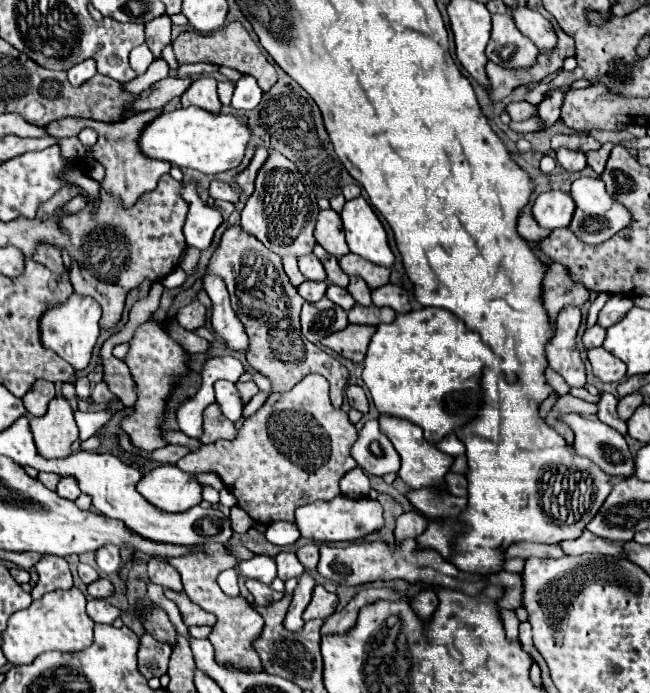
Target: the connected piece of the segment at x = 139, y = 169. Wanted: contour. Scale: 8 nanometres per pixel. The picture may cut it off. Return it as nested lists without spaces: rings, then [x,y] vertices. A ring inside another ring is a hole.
[[[148,110],[148,112],[140,112],[134,114],[122,122],[114,122],[114,124],[106,124],[98,120],[84,120],[84,118],[62,118],[46,125],[49,135],[57,138],[69,137],[69,132],[77,131],[82,128],[92,128],[98,132],[98,142],[92,146],[94,158],[106,168],[106,176],[100,182],[100,186],[110,194],[116,196],[120,200],[120,204],[124,208],[134,206],[136,200],[144,194],[150,192],[158,186],[158,180],[170,172],[170,164],[168,162],[160,162],[160,160],[152,160],[140,154],[138,146],[136,146],[136,138],[140,134],[140,130],[160,114],[160,110]]]

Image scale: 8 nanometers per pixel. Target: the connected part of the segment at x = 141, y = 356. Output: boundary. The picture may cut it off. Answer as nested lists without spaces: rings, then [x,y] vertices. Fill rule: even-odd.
[[[148,320],[136,330],[134,338],[130,340],[130,352],[126,354],[124,362],[128,364],[132,378],[138,386],[138,402],[134,406],[134,414],[122,420],[122,430],[130,434],[132,444],[138,448],[144,450],[162,448],[166,446],[166,442],[160,438],[160,416],[164,412],[164,398],[170,392],[168,386],[172,384],[172,380],[186,372],[184,350],[162,330],[160,324],[156,324],[156,320]]]

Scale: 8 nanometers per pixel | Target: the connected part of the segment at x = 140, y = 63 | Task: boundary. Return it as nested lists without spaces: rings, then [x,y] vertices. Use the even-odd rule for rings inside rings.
[[[140,44],[130,52],[130,66],[138,76],[146,72],[146,68],[152,64],[152,60],[154,60],[152,50],[146,48],[146,44]]]

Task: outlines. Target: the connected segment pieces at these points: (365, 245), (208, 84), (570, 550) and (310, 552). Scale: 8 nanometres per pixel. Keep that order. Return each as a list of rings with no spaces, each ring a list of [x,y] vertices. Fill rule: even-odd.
[[[362,198],[348,200],[344,210],[340,212],[344,232],[346,232],[346,242],[350,246],[350,252],[380,264],[384,268],[394,266],[394,252],[388,244],[388,234],[372,210],[372,206]]]
[[[198,78],[190,84],[190,88],[182,94],[182,106],[200,106],[208,112],[220,112],[222,104],[216,94],[216,80],[214,78]]]
[[[584,530],[580,538],[576,540],[564,540],[560,544],[556,544],[564,550],[564,554],[572,554],[572,556],[580,556],[586,552],[594,552],[594,554],[604,554],[604,556],[620,556],[622,554],[622,546],[614,544],[614,542],[606,542],[598,536],[594,536],[592,532]]]
[[[310,544],[310,546],[300,548],[300,550],[296,552],[296,556],[298,556],[300,564],[302,564],[308,572],[316,570],[316,564],[318,564],[318,546],[316,546],[316,544]]]

